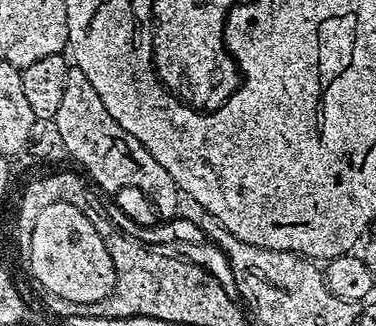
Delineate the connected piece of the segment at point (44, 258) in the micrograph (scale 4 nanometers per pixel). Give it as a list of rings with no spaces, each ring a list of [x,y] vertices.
[[[50,201],[37,215],[33,234],[26,238],[28,265],[32,268],[31,280],[39,288],[62,296],[73,303],[95,303],[106,299],[114,287],[114,263],[110,263],[110,251],[102,243],[102,235],[78,207],[61,201]]]

